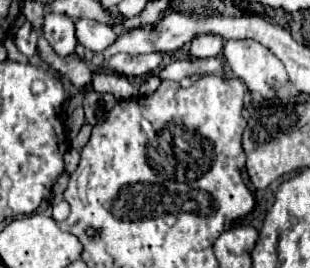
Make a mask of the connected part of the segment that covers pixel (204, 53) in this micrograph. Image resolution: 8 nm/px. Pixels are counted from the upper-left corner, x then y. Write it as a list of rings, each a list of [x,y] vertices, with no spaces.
[[[201,34],[191,40],[191,56],[193,58],[213,58],[221,52],[223,38],[215,34]]]

